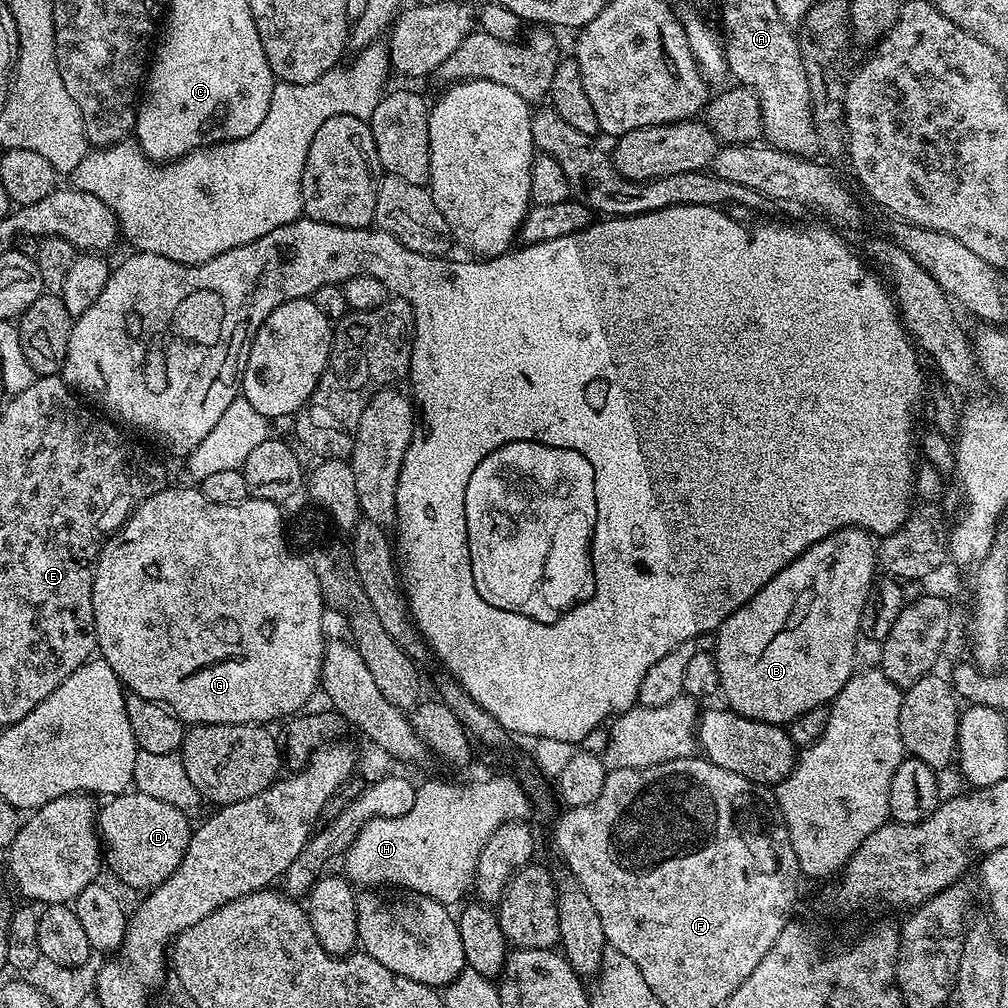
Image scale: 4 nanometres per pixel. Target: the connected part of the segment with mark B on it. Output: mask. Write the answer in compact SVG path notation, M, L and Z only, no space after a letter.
M843 528L794 558L750 602L732 612L717 631L718 648L714 653L720 675L719 691L728 699L727 707L751 720L788 726L808 710L831 705L858 668L856 640L861 639L862 606L866 606L875 572L878 552L873 537L863 528Z

